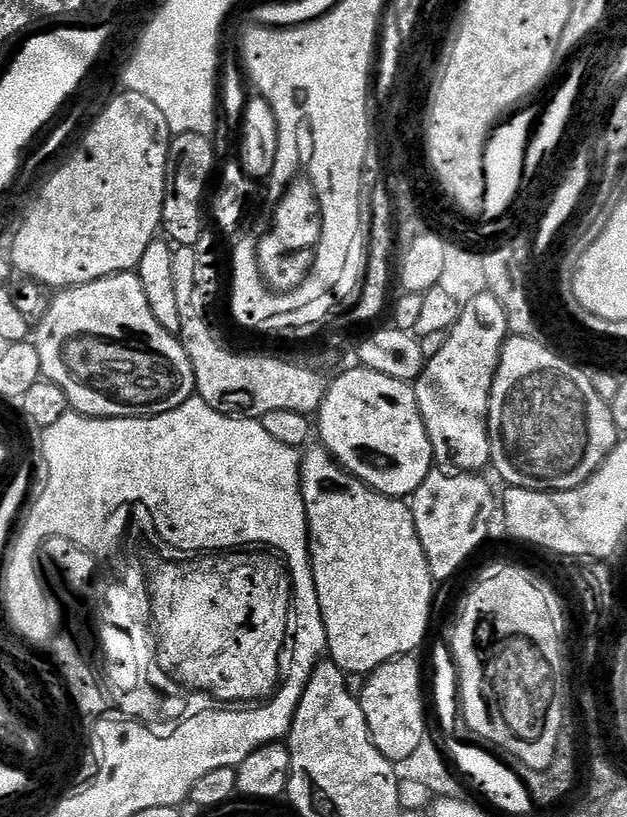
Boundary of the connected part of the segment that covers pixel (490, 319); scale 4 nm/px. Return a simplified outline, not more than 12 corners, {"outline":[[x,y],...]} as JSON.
{"outline":[[460,310],[414,382],[437,461],[488,468],[488,403],[508,315]]}

